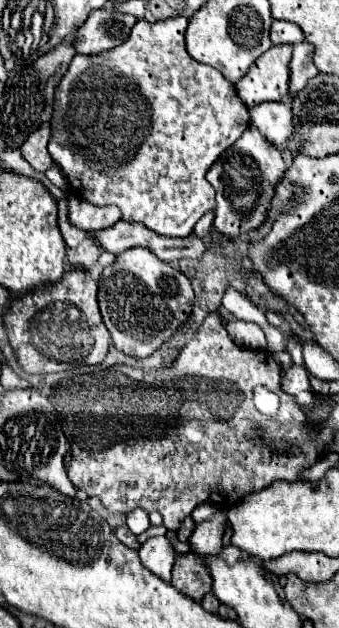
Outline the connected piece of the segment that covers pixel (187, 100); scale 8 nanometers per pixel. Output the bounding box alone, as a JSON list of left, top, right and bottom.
[49,16,249,236]

